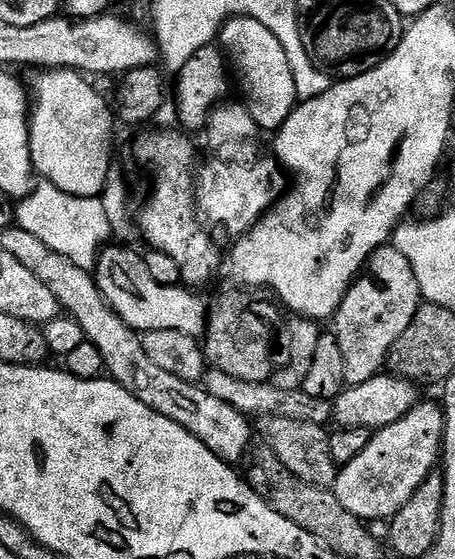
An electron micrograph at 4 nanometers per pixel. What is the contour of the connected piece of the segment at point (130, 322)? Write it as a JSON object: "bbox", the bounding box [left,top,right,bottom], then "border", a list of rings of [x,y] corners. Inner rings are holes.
{"bbox":[95,246,207,337],"border":[[[109,246],[97,257],[97,267],[95,269],[95,279],[103,298],[115,310],[115,314],[127,322],[127,326],[134,332],[150,332],[151,330],[179,330],[179,334],[200,337],[207,327],[207,307],[205,300],[201,296],[196,296],[196,291],[185,286],[163,286],[151,278],[151,270],[147,270],[147,262],[144,255],[139,251],[132,252],[132,247]]]}

